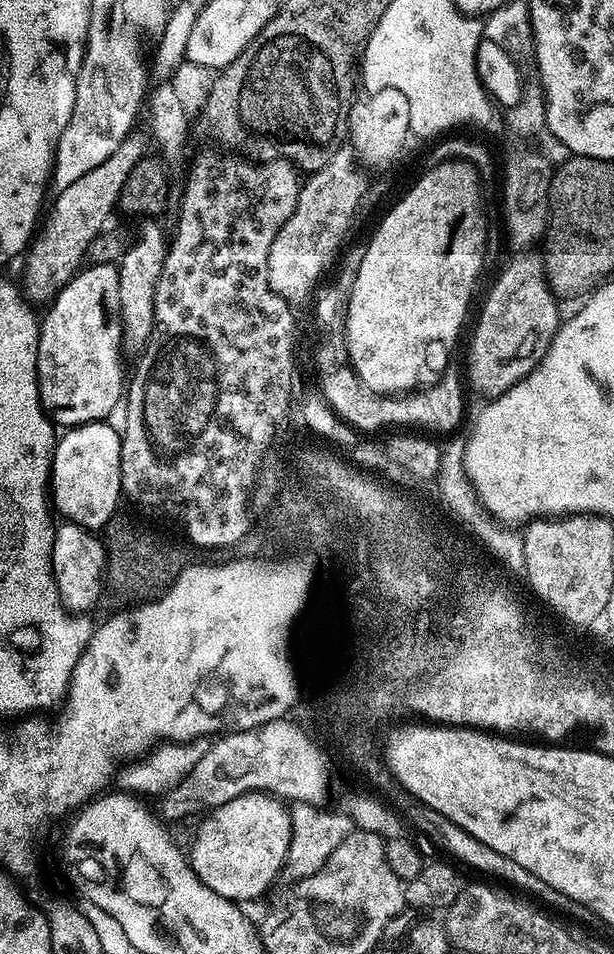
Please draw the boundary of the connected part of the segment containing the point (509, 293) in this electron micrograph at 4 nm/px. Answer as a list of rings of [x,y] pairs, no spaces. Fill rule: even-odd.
[[[522,254],[518,260],[512,260],[500,272],[500,277],[492,284],[484,305],[480,308],[480,317],[476,320],[476,329],[472,332],[472,341],[468,344],[467,387],[473,388],[483,398],[495,398],[502,395],[510,386],[514,386],[523,376],[529,376],[539,366],[546,350],[552,345],[562,323],[557,297],[548,287],[548,278],[544,275],[544,261],[539,255]]]

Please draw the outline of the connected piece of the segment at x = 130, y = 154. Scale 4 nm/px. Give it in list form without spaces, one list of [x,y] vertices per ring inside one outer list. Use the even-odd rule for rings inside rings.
[[[139,130],[129,132],[128,137],[102,162],[102,166],[94,166],[94,170],[86,170],[82,178],[70,182],[70,186],[59,189],[55,194],[56,201],[46,212],[42,227],[35,233],[30,247],[27,249],[28,261],[24,264],[24,284],[22,292],[33,305],[47,305],[60,295],[60,291],[71,282],[72,277],[81,271],[85,263],[88,247],[94,238],[105,231],[109,223],[108,215],[117,207],[122,186],[126,186],[126,178],[130,178],[130,170],[140,160],[145,159],[144,152],[150,146],[150,140]]]

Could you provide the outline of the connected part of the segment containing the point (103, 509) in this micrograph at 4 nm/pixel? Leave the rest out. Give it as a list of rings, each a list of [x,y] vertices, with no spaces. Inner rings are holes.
[[[97,422],[69,428],[57,439],[56,450],[52,454],[51,503],[57,513],[60,511],[64,515],[65,521],[81,524],[89,530],[103,529],[122,504],[120,502],[122,501],[120,486],[122,436],[110,425],[108,422]]]

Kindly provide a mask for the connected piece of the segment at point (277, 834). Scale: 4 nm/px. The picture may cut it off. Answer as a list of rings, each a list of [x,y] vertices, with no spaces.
[[[248,792],[244,796],[236,797],[225,805],[209,811],[196,828],[196,837],[192,840],[190,863],[194,874],[214,894],[222,894],[222,898],[245,902],[260,896],[275,880],[276,875],[281,875],[284,859],[290,848],[292,837],[292,819],[289,809],[279,799],[267,792]]]

